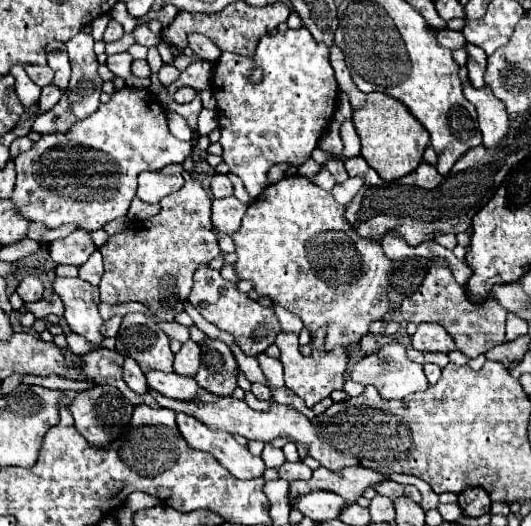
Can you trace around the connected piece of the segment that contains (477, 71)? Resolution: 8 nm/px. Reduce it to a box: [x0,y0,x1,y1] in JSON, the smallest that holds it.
[464,43,486,87]

